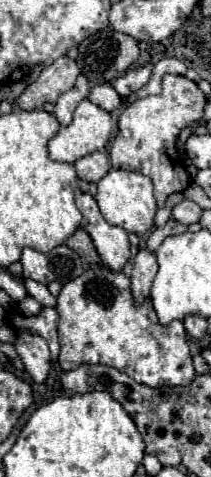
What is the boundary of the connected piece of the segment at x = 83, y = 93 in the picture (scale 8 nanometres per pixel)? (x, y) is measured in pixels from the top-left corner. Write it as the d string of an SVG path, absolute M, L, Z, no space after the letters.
M79 75L75 87L73 87L71 91L63 93L63 95L57 99L57 103L55 103L55 117L57 117L57 121L59 121L61 125L69 125L69 123L71 123L71 117L73 117L75 107L77 107L83 99L87 99L89 89L91 89L91 87L89 87L89 81L85 79L85 75Z

